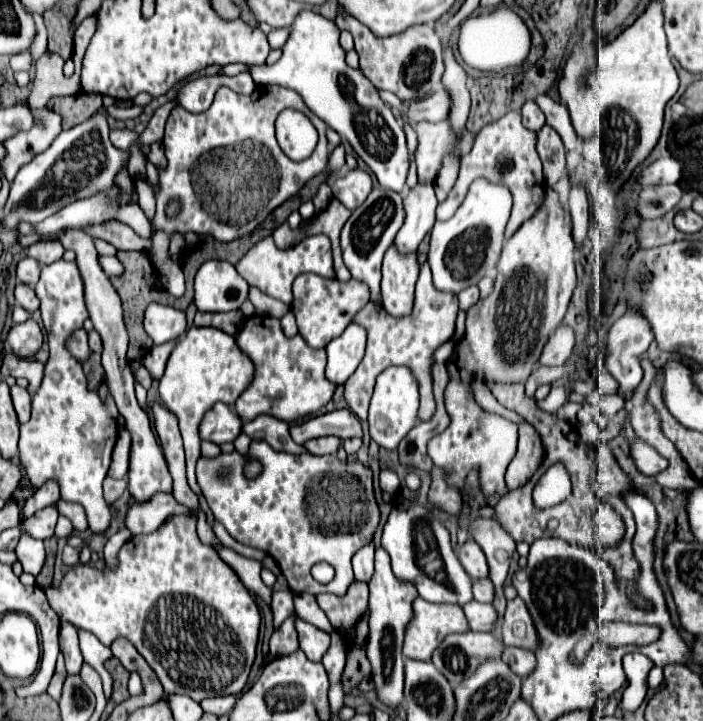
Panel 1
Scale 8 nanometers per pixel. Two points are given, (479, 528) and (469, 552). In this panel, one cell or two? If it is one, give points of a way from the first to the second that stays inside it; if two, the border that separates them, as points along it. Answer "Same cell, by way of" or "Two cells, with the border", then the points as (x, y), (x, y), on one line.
Two cells, with the border (471, 538), (474, 539), (474, 541), (481, 547), (481, 550), (484, 552), (484, 555), (486, 556), (488, 562), (488, 578)

